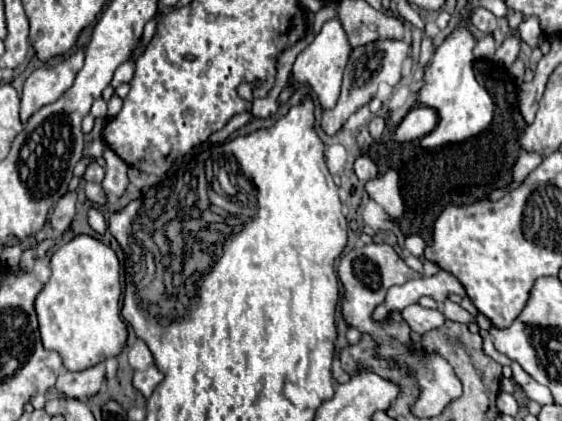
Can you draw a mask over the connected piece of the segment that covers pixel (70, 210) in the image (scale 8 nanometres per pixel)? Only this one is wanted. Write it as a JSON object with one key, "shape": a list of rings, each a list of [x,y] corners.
{"shape":[[[69,191],[55,205],[55,211],[51,215],[51,227],[55,231],[59,231],[59,233],[65,231],[71,225],[75,213],[77,213],[77,193],[75,191]]]}

